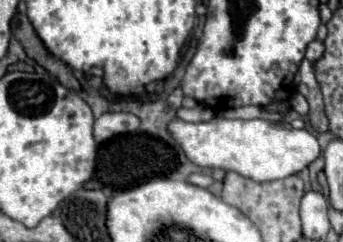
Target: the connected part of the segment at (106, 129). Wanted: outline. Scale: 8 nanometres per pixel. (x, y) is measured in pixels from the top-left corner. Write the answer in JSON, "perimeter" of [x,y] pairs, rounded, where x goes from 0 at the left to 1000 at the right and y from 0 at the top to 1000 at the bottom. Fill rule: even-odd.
{"perimeter":[[[303,467],[274,500],[274,574],[280,591],[303,591],[338,558],[397,550],[408,492],[385,467]]]}

